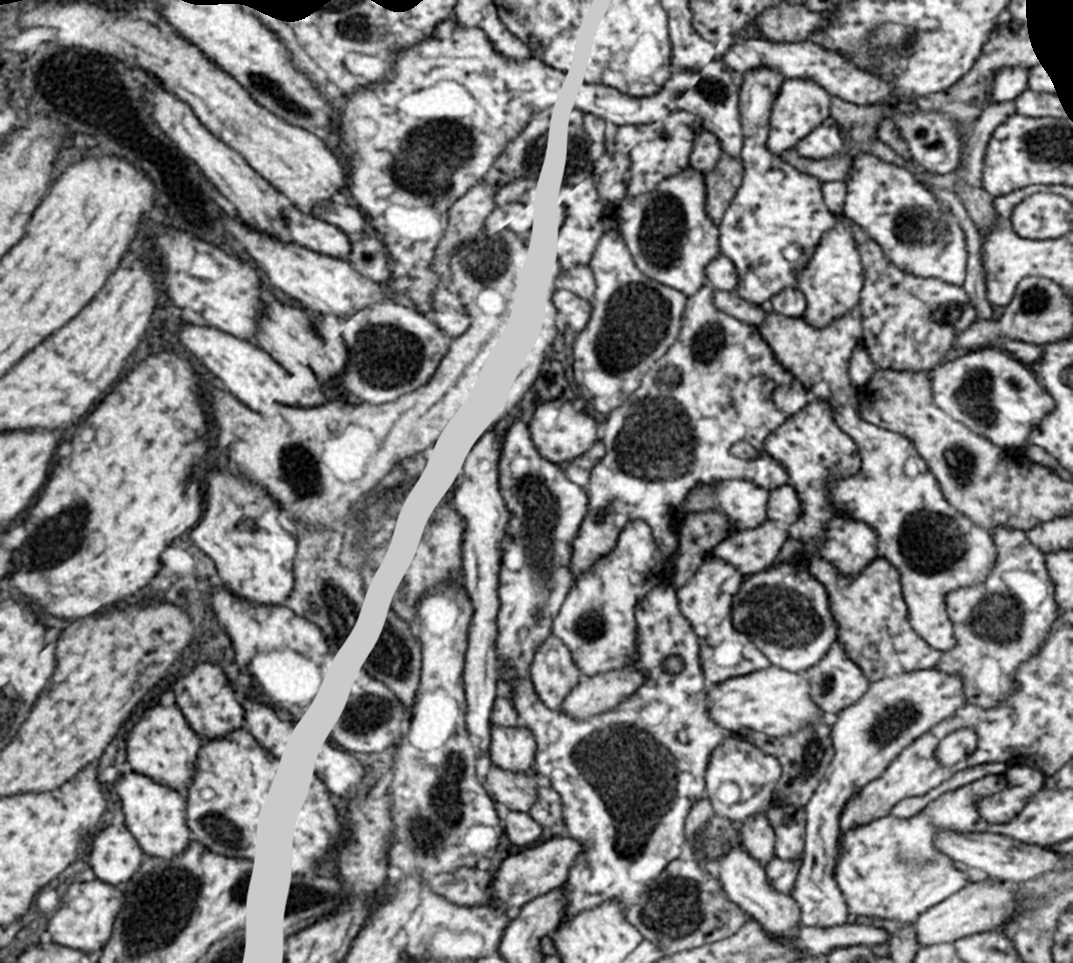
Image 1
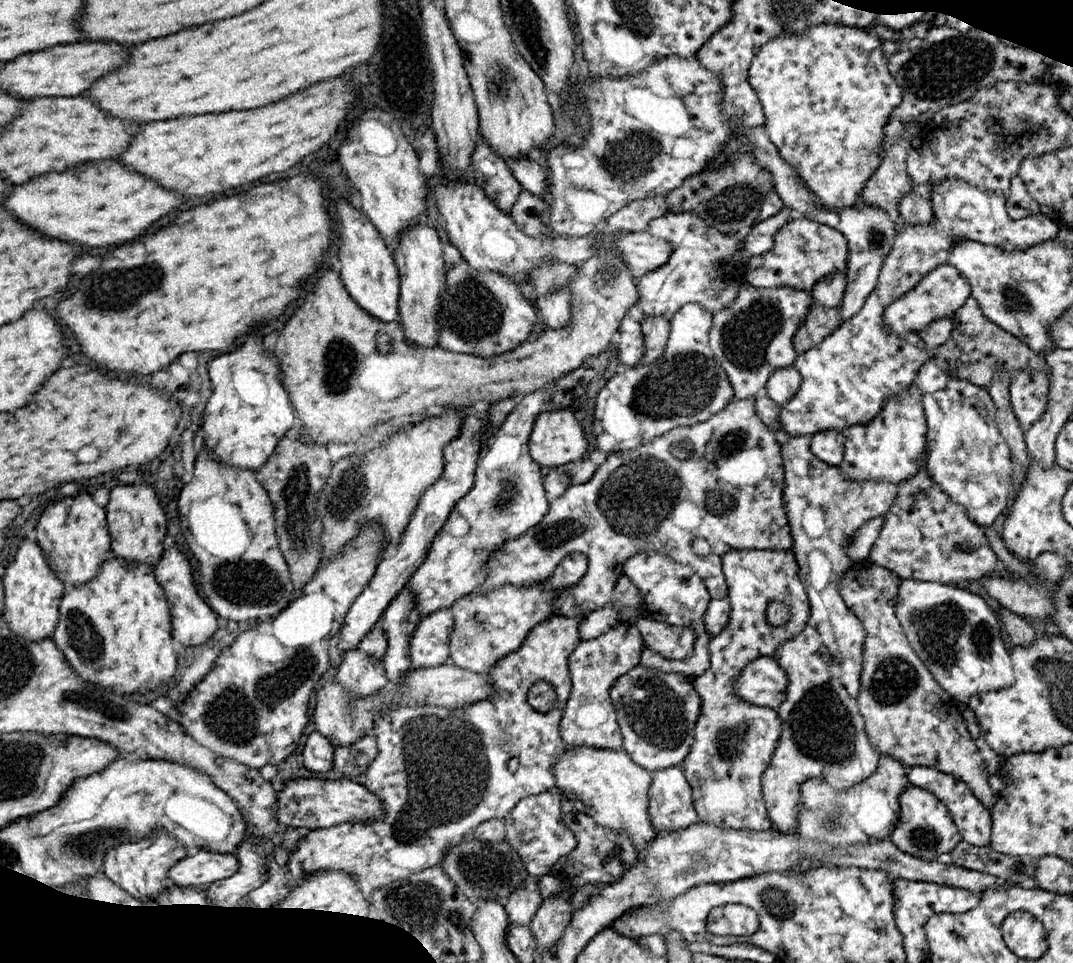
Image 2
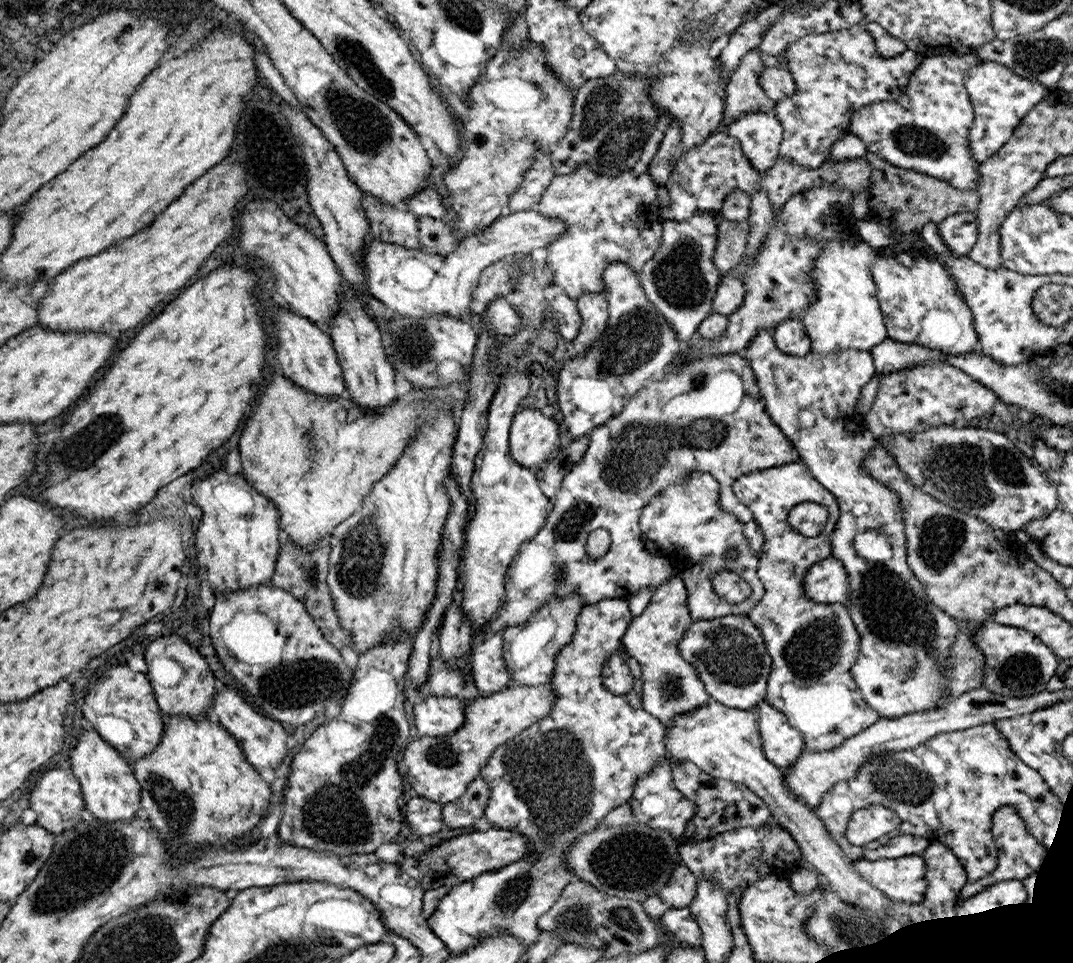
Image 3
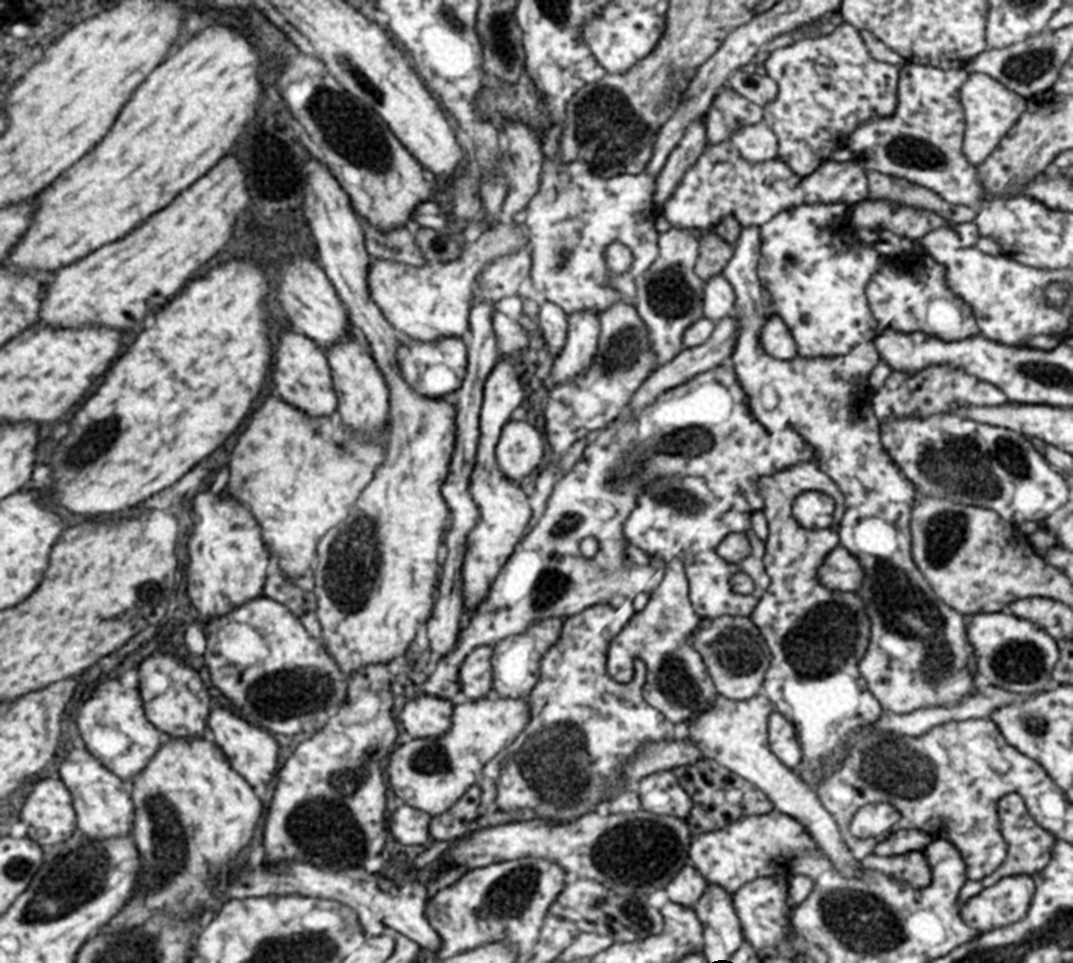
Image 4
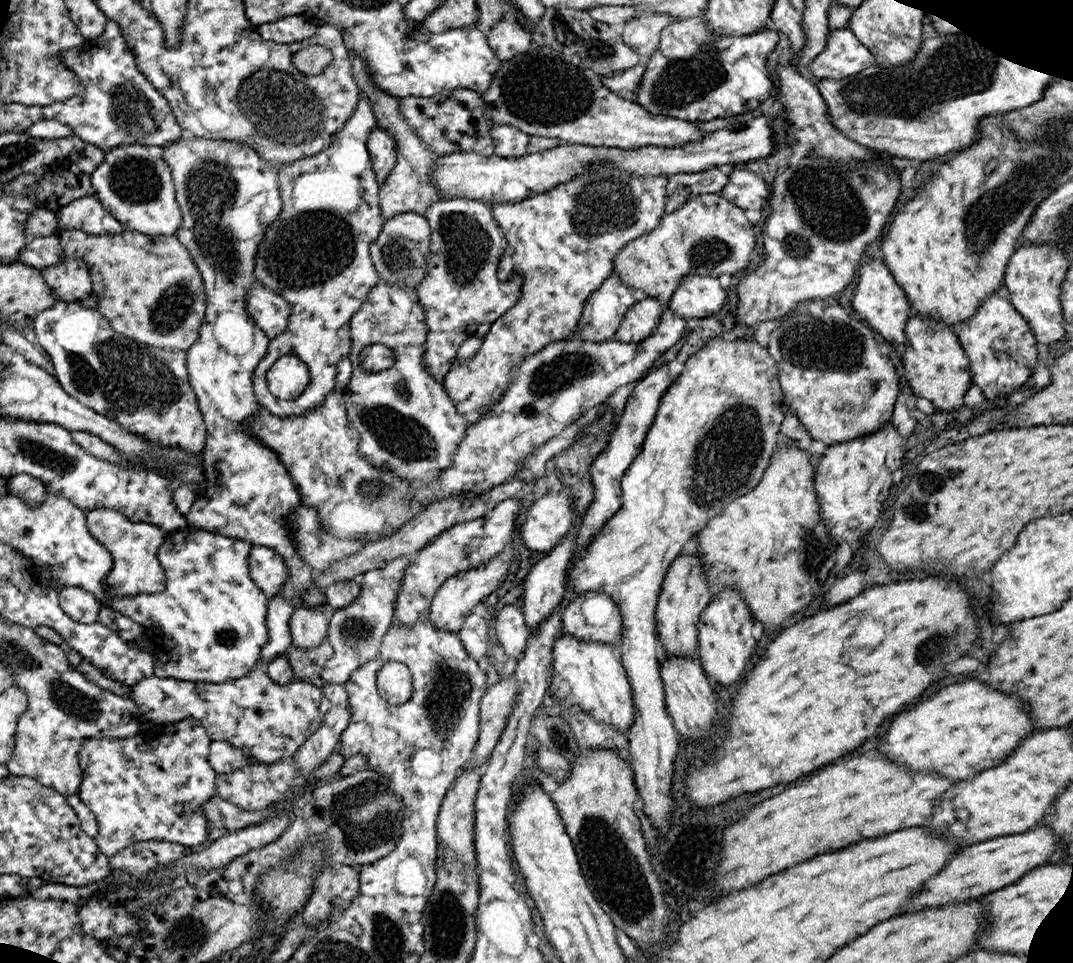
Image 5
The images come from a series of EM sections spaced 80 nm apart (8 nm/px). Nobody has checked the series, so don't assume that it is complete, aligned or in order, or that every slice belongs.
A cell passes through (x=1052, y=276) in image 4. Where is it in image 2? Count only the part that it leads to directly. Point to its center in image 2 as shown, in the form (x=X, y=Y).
(x=1033, y=524)

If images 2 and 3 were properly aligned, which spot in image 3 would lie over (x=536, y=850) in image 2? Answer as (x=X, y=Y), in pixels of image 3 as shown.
(x=670, y=825)

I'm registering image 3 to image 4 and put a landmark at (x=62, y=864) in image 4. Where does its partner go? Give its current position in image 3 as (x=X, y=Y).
(x=69, y=856)

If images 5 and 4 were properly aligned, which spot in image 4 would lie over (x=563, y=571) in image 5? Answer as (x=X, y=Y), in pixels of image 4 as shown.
(x=480, y=410)

